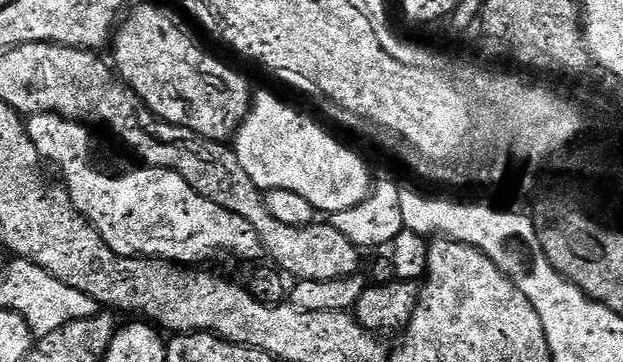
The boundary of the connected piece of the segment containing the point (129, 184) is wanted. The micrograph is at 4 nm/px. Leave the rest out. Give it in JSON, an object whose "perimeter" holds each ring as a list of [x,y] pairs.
{"perimeter":[[[35,113],[26,121],[26,130],[32,139],[32,143],[36,147],[39,158],[55,161],[62,168],[62,177],[64,188],[70,194],[70,202],[76,207],[76,211],[81,217],[85,217],[87,221],[93,225],[94,230],[104,239],[106,246],[114,253],[119,253],[122,257],[129,257],[131,254],[141,255],[144,257],[156,257],[163,261],[171,263],[181,263],[183,266],[190,267],[194,261],[202,261],[205,257],[210,257],[213,253],[235,253],[238,257],[254,257],[262,253],[262,244],[258,241],[256,231],[252,227],[252,223],[248,223],[248,219],[244,219],[240,215],[236,215],[232,211],[224,211],[224,207],[216,207],[216,203],[212,203],[208,199],[204,199],[204,195],[196,192],[179,173],[173,173],[167,169],[151,169],[149,167],[137,167],[138,169],[118,169],[114,172],[112,166],[106,161],[98,158],[98,153],[94,150],[94,137],[89,133],[87,126],[80,121],[68,121],[59,113]]]}

